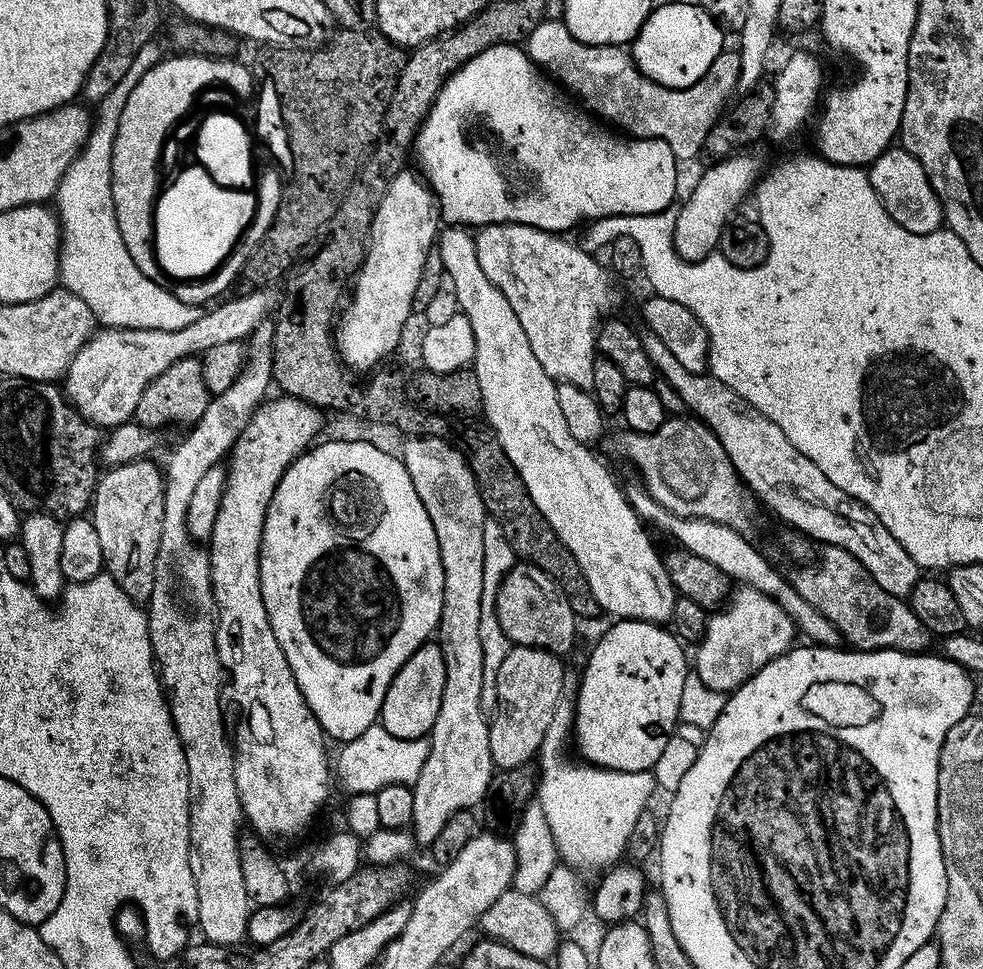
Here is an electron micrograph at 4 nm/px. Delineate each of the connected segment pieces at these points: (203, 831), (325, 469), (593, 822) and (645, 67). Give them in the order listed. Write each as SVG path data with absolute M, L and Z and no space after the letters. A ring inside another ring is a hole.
M268 322L253 329L251 336L246 340L247 356L241 372L226 390L209 399L206 414L202 414L200 421L187 429L188 437L177 446L168 462L164 481L165 517L162 523L162 538L158 542L158 558L154 562L154 590L152 597L146 602L152 658L156 661L156 671L160 674L164 695L168 697L168 709L186 758L190 818L188 865L192 867L198 898L196 923L199 931L204 931L202 936L205 941L219 945L240 944L247 937L248 920L252 916L254 905L246 894L246 885L242 879L242 862L238 854L242 813L238 786L234 778L234 745L226 731L222 707L222 669L216 649L216 595L212 592L207 547L201 546L188 533L186 506L190 506L190 497L194 495L202 474L217 467L221 463L220 459L223 456L225 459L231 453L233 444L248 425L248 419L261 404L265 403L269 395L268 388L273 387L272 329L273 325Z
M325 440L317 443L315 446L309 447L304 455L298 457L298 459L284 471L284 477L278 482L278 486L272 495L272 500L268 504L268 513L264 519L264 533L262 534L262 542L260 543L260 589L262 590L262 598L266 606L268 621L274 630L274 638L278 638L278 646L282 646L282 654L286 654L286 662L290 662L290 670L294 674L294 678L298 682L298 686L302 690L302 694L310 706L310 710L318 718L321 729L323 729L331 739L333 736L334 739L340 740L339 742L347 742L354 738L358 738L358 734L365 732L371 724L377 723L380 715L380 707L384 701L384 695L390 686L390 682L394 678L394 674L398 674L398 670L408 661L410 654L414 654L414 650L418 650L421 644L425 643L425 641L431 637L428 635L430 635L431 632L433 635L433 633L437 631L440 623L440 615L442 614L442 602L444 601L444 571L442 570L442 558L438 550L438 538L434 534L434 526L430 522L430 514L426 514L426 506L422 506L422 498L418 498L418 490L414 490L414 482L410 482L410 474L406 474L403 459L391 456L390 454L384 454L364 441Z
M574 648L567 657L561 693L553 719L536 755L538 765L536 802L546 815L548 833L554 838L557 855L576 869L600 868L617 863L626 853L632 829L643 810L649 807L657 782L653 769L611 771L584 762L574 764L568 756L576 720L576 700L580 692L580 672L588 664L588 652Z
M699 3L660 4L653 7L640 28L640 72L667 88L688 88L710 70L714 58L725 51L725 29Z

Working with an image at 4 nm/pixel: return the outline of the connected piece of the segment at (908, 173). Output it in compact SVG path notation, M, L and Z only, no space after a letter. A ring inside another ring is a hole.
M899 146L887 148L867 169L867 174L877 198L882 201L884 210L894 222L898 222L902 228L910 230L916 236L930 236L941 231L944 207L940 204L938 194L934 194L934 186L930 186L926 170L922 170L914 154Z

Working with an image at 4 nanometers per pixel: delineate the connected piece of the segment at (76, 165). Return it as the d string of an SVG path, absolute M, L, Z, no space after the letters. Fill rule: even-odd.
M153 38L146 42L146 46L142 46L142 50L134 54L130 67L115 84L114 90L110 90L110 94L106 94L106 98L95 105L88 141L60 179L60 187L56 189L54 197L61 233L67 237L62 256L65 261L72 260L68 273L67 268L63 273L63 287L78 294L82 302L86 302L86 306L90 306L90 310L95 312L101 325L113 328L149 328L169 332L190 326L190 322L194 322L202 314L197 305L179 300L173 292L159 288L154 281L146 278L146 274L142 274L142 270L138 270L138 266L130 263L128 251L118 230L117 211L114 210L112 144L118 134L118 122L122 118L122 110L126 110L126 98L130 98L134 86L142 82L142 74L160 64L164 56L163 50L159 39ZM84 236L100 236L100 244L104 248L92 249L91 242L84 240Z

